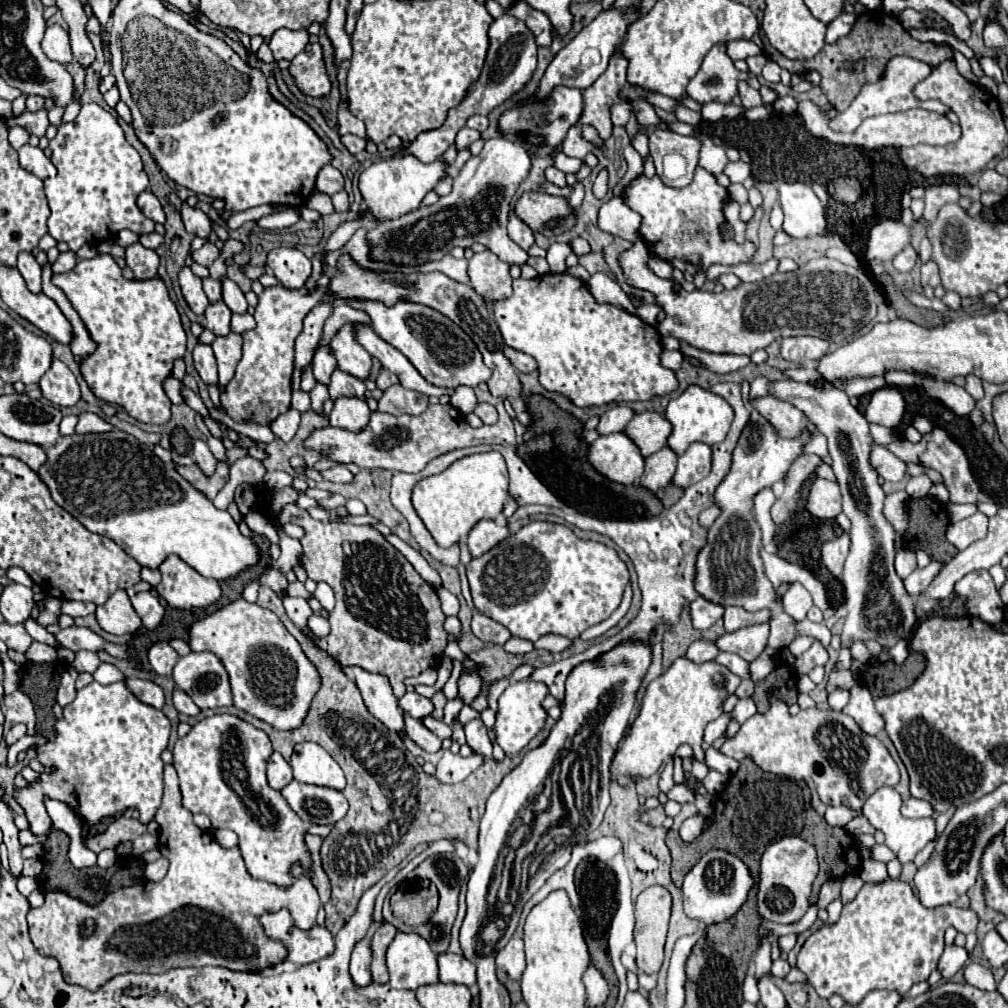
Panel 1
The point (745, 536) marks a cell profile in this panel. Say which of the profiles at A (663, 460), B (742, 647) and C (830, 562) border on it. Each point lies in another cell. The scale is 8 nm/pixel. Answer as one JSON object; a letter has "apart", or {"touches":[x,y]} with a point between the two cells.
{"A":"apart","B":{"touches":[768,634]},"C":"apart"}

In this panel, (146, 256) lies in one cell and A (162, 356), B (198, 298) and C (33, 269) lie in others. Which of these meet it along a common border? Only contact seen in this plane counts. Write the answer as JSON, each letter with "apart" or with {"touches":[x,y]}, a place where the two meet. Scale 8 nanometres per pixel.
{"A":{"touches":[144,279]},"B":"apart","C":"apart"}

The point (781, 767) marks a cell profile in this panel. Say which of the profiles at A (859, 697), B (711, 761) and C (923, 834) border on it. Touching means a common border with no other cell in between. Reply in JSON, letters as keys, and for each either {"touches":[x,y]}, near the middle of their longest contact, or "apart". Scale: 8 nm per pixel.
{"A":{"touches":[857,724]},"B":{"touches":[728,756]},"C":{"touches":[872,794]}}

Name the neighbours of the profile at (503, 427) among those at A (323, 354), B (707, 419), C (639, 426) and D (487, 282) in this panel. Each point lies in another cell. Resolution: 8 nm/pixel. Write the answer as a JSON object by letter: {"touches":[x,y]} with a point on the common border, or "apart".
{"A":"apart","B":"apart","C":"apart","D":"apart"}

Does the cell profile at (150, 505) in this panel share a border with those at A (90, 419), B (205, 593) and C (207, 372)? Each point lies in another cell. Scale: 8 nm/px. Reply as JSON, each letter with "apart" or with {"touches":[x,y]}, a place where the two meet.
{"A":{"touches":[94,432]},"B":{"touches":[190,566]},"C":"apart"}

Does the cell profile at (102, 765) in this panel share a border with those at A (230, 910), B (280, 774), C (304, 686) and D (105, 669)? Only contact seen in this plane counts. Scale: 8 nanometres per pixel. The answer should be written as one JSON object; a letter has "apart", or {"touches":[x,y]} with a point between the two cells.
{"A":{"touches":[162,793]},"B":"apart","C":"apart","D":{"touches":[108,683]}}

